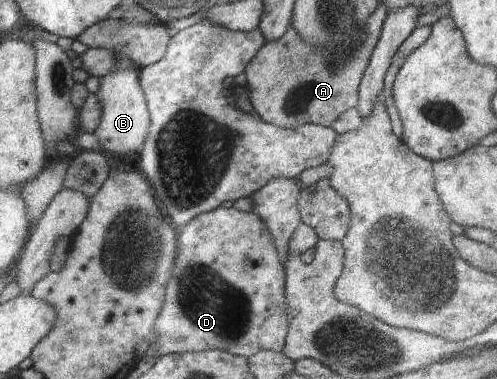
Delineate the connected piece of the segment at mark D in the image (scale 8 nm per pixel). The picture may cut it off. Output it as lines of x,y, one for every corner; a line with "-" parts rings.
231,204
218,206
209,212
198,214
191,219
179,232
178,255
175,257
174,269
170,283
165,287
165,302
154,322
154,337
150,341
152,347
207,347
208,349
224,349
232,355
244,356
247,359
260,350
282,352
285,347
285,337
288,333
287,301
285,300
285,268
281,263
280,247
270,236
264,221
258,214
243,212

